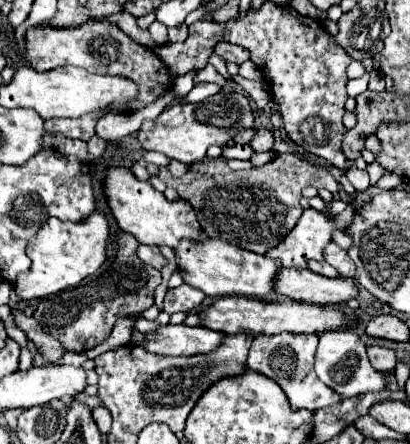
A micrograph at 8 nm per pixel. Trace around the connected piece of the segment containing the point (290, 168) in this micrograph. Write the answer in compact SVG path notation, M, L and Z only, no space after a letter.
M290 153L276 155L270 163L248 171L232 171L226 161L208 159L194 163L180 179L174 179L166 167L160 167L160 175L168 187L178 191L180 199L186 199L194 207L198 223L208 237L224 239L254 253L266 253L276 247L296 225L302 215L300 193L304 187L312 185L338 193L338 183L330 171L314 167Z

